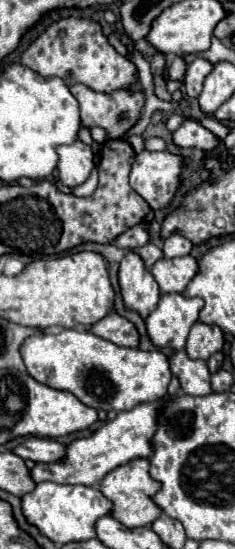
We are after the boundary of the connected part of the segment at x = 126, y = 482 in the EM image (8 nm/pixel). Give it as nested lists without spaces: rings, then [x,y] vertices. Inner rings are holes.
[[[138,458],[118,466],[110,474],[106,474],[100,482],[100,492],[112,502],[112,516],[128,528],[150,526],[162,514],[162,510],[152,502],[152,494],[158,492],[160,484],[148,474],[148,468],[150,468],[150,462],[146,458]]]

